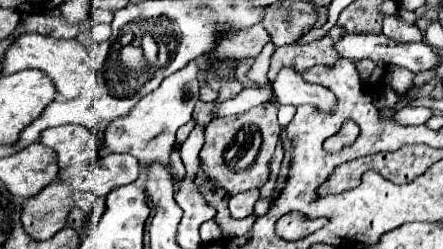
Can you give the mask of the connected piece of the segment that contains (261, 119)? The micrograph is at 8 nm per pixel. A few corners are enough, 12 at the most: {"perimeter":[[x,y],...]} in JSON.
{"perimeter":[[266,102],[214,118],[200,152],[230,194],[262,188],[280,124]]}

